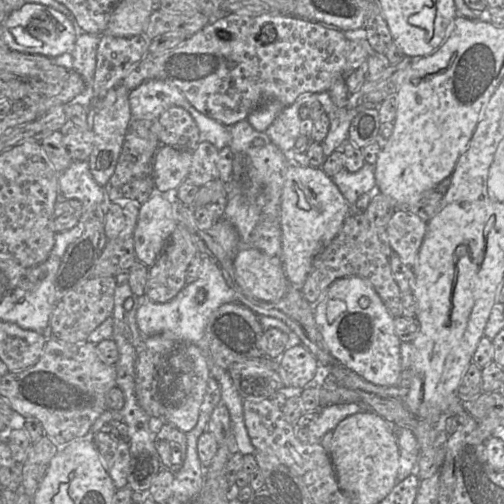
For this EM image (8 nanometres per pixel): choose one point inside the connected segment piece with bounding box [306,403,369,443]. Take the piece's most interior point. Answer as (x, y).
(329, 417)

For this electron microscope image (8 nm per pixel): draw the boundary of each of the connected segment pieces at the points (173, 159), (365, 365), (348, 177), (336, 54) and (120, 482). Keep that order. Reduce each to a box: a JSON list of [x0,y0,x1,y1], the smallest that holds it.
[[153,145,193,193],[313,276,401,386],[331,163,377,206],[121,13,347,127],[92,430,132,488]]

